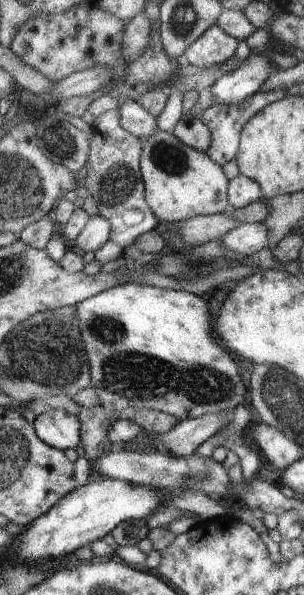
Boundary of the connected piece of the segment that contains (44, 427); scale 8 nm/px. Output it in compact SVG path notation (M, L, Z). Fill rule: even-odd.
M47 408L47 411L35 416L32 427L45 445L61 451L75 449L80 442L79 420L65 411Z

